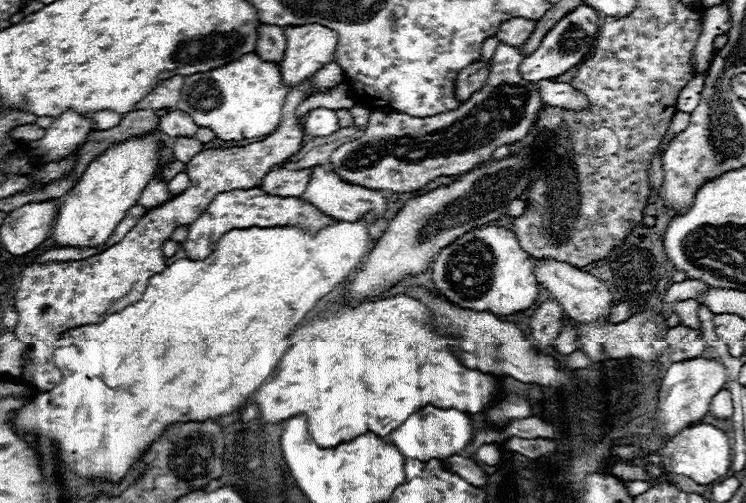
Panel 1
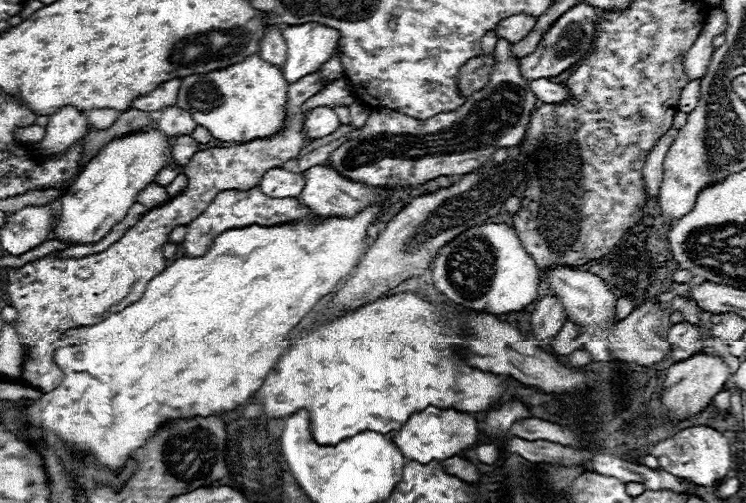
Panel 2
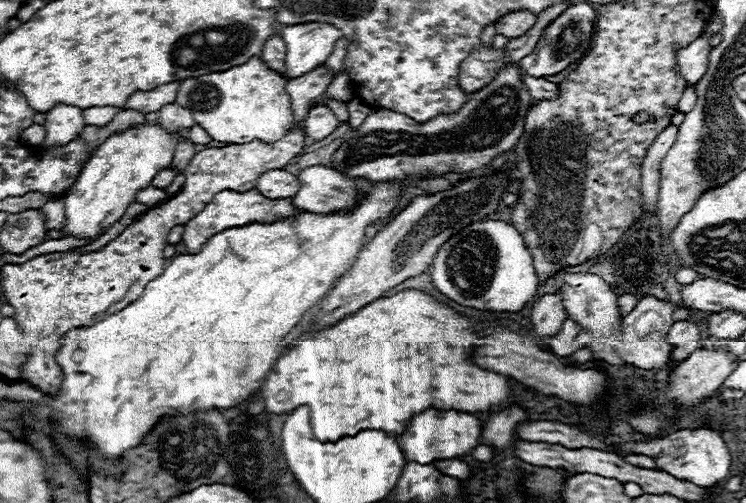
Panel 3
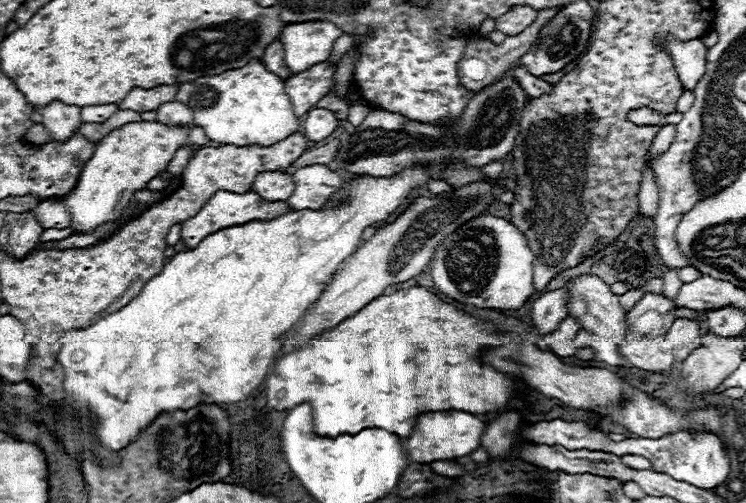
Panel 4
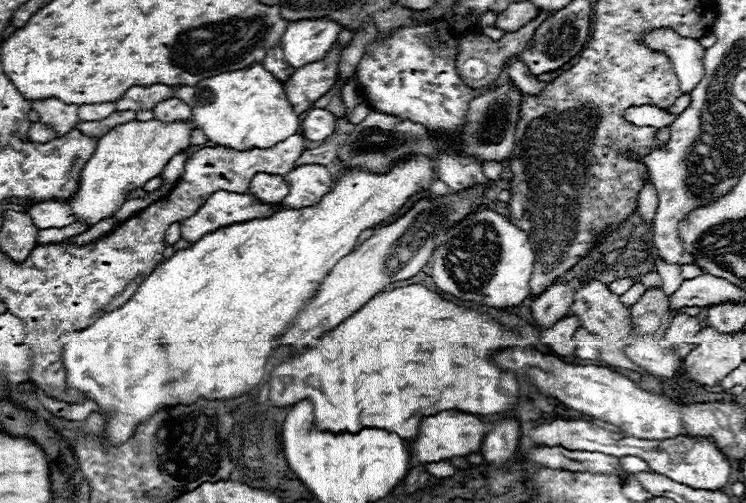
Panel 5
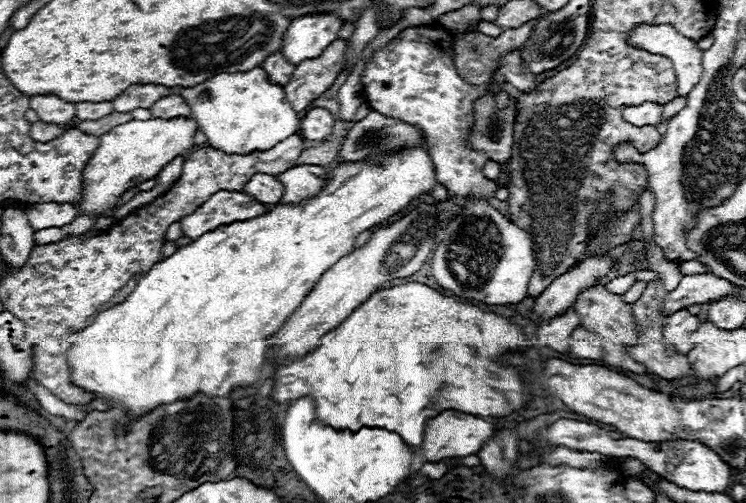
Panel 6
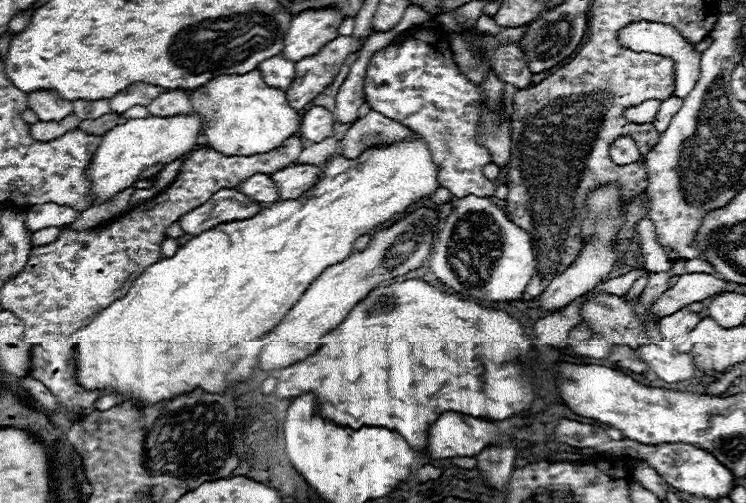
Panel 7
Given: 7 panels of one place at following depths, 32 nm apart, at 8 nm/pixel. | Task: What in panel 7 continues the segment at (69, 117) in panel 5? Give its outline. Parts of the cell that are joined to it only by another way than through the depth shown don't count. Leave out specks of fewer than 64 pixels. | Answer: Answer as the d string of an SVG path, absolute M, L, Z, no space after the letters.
M54 92L28 94L28 108L34 110L42 122L60 122L66 116L74 114L72 102L58 98Z

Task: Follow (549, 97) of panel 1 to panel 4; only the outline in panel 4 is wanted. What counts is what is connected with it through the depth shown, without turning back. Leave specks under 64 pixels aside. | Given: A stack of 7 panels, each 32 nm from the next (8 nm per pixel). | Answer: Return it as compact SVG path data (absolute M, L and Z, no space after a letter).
M520 64L514 68L514 76L518 78L520 86L522 86L532 98L540 98L540 96L552 92L552 84L550 84L550 82L540 80L540 78L534 78L534 76L528 74L528 70L526 70L524 66L520 66Z

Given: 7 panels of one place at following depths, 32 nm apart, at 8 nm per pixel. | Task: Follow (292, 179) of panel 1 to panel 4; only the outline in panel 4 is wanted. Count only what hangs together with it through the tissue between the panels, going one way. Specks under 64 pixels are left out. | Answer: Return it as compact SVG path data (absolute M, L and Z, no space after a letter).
M262 172L252 186L252 190L258 190L262 198L270 198L270 202L274 202L274 198L290 198L294 188L296 184L286 172Z

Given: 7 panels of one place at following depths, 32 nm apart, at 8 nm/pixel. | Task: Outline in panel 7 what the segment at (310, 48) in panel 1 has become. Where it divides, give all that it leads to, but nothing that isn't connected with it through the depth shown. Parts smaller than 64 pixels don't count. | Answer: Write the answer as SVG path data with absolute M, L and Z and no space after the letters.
M308 10L292 18L288 32L284 34L282 56L290 62L316 56L328 42L338 38L342 14L336 10Z

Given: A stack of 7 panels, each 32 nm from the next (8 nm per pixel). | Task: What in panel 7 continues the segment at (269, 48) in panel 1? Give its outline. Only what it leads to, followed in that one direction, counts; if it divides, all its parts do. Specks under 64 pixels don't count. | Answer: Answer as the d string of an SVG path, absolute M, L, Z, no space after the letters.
M278 56L268 58L266 62L260 62L258 68L264 74L264 80L270 86L278 86L280 90L286 90L286 86L290 86L292 78L294 78L294 62Z

